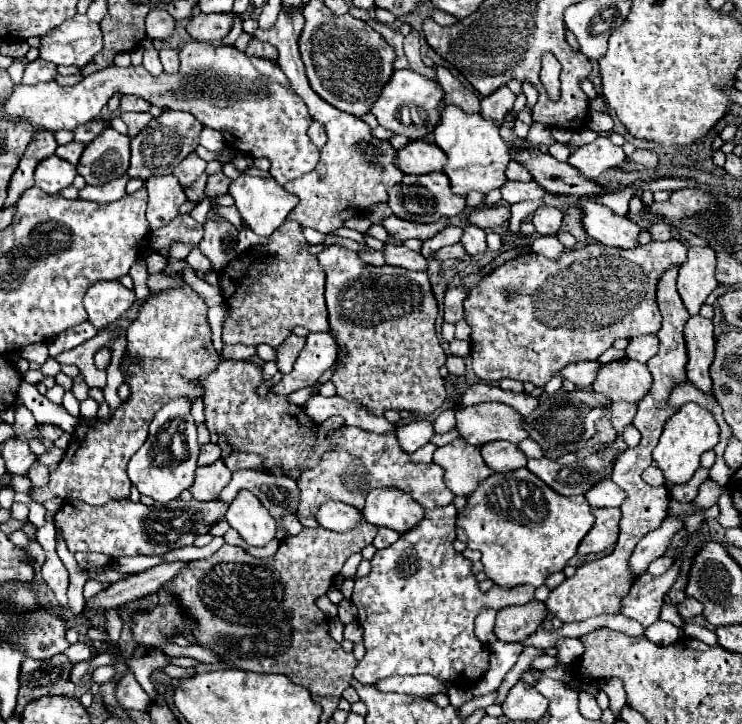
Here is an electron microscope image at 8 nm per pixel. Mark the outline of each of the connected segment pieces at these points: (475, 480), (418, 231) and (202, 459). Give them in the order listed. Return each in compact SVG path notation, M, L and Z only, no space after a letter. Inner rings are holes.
M461 437L437 449L433 455L433 461L445 469L447 487L455 495L465 499L469 497L469 493L473 493L473 489L477 489L477 485L485 477L493 475L493 469L489 469L483 463L479 447L473 447L467 441L461 441Z
M389 217L383 221L383 227L389 231L389 235L393 235L397 241L405 241L405 239L421 239L427 241L433 235L437 235L439 231L443 231L445 227L449 227L449 217L445 221L435 221L429 225L421 225L421 223L413 223L413 221L401 221L399 217Z
M207 443L201 447L199 451L199 459L197 459L197 465L203 467L203 465L211 465L213 461L217 461L221 457L221 449L219 445L213 445L213 443Z

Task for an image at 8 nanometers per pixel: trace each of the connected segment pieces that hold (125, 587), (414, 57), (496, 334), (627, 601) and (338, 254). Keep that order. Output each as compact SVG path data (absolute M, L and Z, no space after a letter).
M173 561L173 563L161 563L157 567L151 567L141 573L127 575L125 579L111 583L107 589L99 591L95 597L85 599L85 613L93 615L111 607L121 607L123 603L143 597L147 593L155 593L161 589L161 585L173 581L181 569L185 569L189 561Z
M411 31L405 37L405 57L407 57L413 71L417 71L429 79L435 79L435 71L431 67L425 67L421 57L419 57L419 33L417 31Z
M669 239L663 243L653 241L637 249L587 245L575 251L565 251L557 261L549 261L537 253L525 253L499 265L475 289L471 289L463 301L465 321L471 327L475 375L485 383L497 383L503 377L511 377L531 381L535 387L545 387L547 381L565 365L599 359L615 339L657 333L661 329L661 313L655 301L655 285L667 267L683 265L685 257L687 245L679 239Z
M673 565L669 573L661 577L651 577L649 573L641 575L629 589L629 595L623 597L621 613L625 617L639 621L643 627L649 627L651 623L655 623L659 619L663 597L673 585L673 581L677 579L677 571L679 567Z
M329 245L317 255L317 259L321 269L327 273L325 299L331 335L337 339L337 345L347 349L347 357L343 359L341 367L331 375L331 381L337 387L337 395L369 407L373 415L383 415L387 409L407 409L423 417L439 409L445 401L445 381L439 375L439 367L445 365L447 357L435 333L437 303L427 273L389 265L369 267L357 257L355 251L341 245Z

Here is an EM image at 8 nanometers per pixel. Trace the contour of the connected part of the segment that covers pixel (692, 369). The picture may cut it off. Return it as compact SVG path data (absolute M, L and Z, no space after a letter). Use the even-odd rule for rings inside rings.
M701 315L689 317L685 323L685 343L687 343L687 379L697 385L703 393L711 391L709 367L715 357L713 323Z

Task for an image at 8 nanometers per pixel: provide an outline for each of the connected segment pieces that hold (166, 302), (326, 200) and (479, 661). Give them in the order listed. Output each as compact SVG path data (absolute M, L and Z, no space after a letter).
M189 285L167 289L157 297L147 299L139 317L129 325L125 337L127 351L119 369L131 389L129 399L125 399L109 419L79 417L65 457L51 473L49 485L35 487L35 493L31 495L35 501L45 503L51 497L79 497L89 505L105 505L111 499L127 499L131 481L125 467L135 451L145 443L149 423L157 409L173 397L189 397L191 405L199 397L203 399L201 377L217 369L221 363L221 355L215 351L211 341L207 307Z
M281 11L277 23L271 29L255 31L251 33L251 37L257 37L259 41L269 41L279 51L277 65L287 75L291 89L305 101L313 121L321 123L327 131L327 143L321 149L321 161L317 169L285 185L287 191L299 197L297 207L293 209L293 213L289 213L287 219L297 221L301 227L313 227L319 233L331 233L335 229L345 227L345 221L349 221L351 217L365 215L373 205L387 203L387 189L397 185L397 181L401 181L405 173L397 169L395 163L397 149L391 145L391 141L377 139L371 133L371 127L363 119L337 111L309 87L297 45L301 29L303 29L301 13L293 13L289 17L285 11Z
M453 505L425 511L425 517L415 525L415 529L409 529L409 533L403 533L399 541L389 545L387 549L381 549L371 559L371 571L369 575L355 579L355 589L351 601L359 609L359 625L363 627L363 643L365 643L365 657L359 661L353 677L363 683L371 685L379 679L391 677L391 675L417 675L427 673L441 681L459 685L473 685L483 677L483 673L489 669L489 651L487 645L481 643L475 637L475 617L481 613L481 609L503 609L509 605L523 605L533 599L533 587L531 585L519 585L517 589L501 589L499 585L493 585L489 591L481 591L477 585L477 579L471 571L471 561L463 557L463 553L457 553L453 547L455 541L455 519L457 511Z

